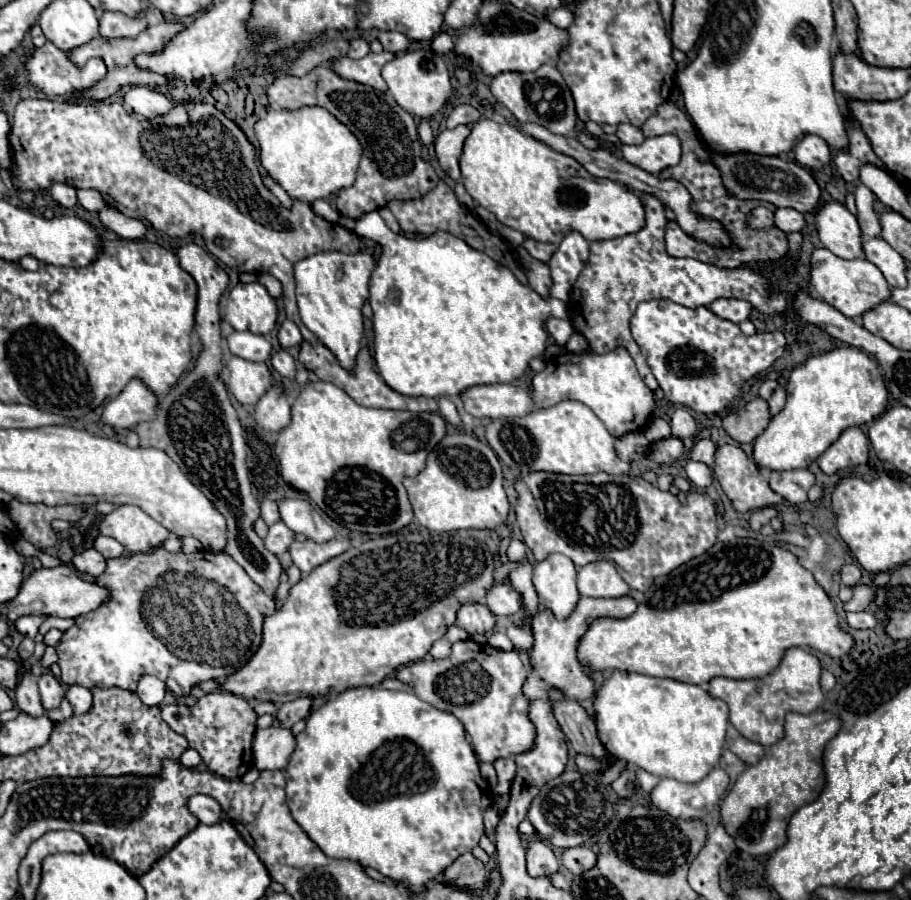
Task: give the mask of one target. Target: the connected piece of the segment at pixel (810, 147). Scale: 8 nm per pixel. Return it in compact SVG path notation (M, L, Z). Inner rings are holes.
M814 134L804 136L798 142L798 146L794 148L794 154L796 154L796 160L802 166L808 166L808 168L814 168L814 170L820 170L822 166L828 166L830 160L832 160L828 144L820 136L814 136Z

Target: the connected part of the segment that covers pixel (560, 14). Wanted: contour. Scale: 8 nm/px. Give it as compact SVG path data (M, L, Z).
M556 8L546 16L546 20L558 28L568 28L574 22L574 12L570 12L566 8Z

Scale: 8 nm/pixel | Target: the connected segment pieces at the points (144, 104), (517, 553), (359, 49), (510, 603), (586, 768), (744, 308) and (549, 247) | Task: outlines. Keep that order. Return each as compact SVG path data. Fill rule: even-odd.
M132 88L130 92L124 94L124 102L132 112L142 114L148 120L164 116L174 108L170 98L154 90L148 90L148 88Z
M512 538L510 546L508 546L508 556L510 556L510 560L512 560L512 562L522 560L522 558L526 556L526 546L524 546L524 542L522 542L522 540L518 540L518 538Z
M354 38L350 42L350 52L348 56L350 58L364 58L366 54L370 54L370 44L364 40L364 38Z
M504 582L504 584L496 584L488 596L486 596L486 606L498 616L506 616L506 614L518 614L518 610L522 610L520 606L520 594L516 594L516 590L512 590L512 584Z
M584 754L576 756L576 764L580 772L602 772L608 768L608 762L596 762L592 756L584 756Z
M718 298L718 300L714 300L708 308L710 308L718 318L730 320L730 322L734 322L734 324L740 324L740 322L748 320L750 310L752 310L752 306L750 306L748 302L736 300L736 298L730 298L730 300Z
M526 238L524 240L524 248L528 250L528 254L540 262L548 262L550 256L554 254L556 246L554 244L544 244L544 242L536 242L532 238Z

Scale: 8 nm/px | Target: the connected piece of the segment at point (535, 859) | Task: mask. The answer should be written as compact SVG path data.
M538 840L528 844L526 862L528 862L528 874L534 878L550 876L550 874L558 872L558 868L560 868L560 862L554 856L554 852L550 850L550 846L546 842L538 842Z

